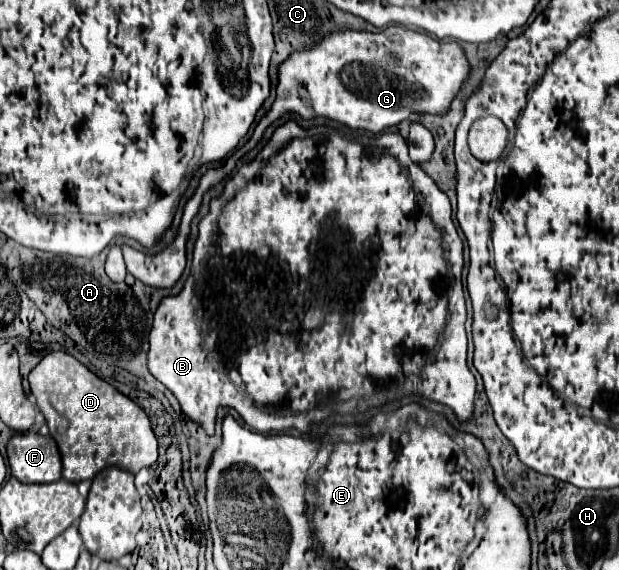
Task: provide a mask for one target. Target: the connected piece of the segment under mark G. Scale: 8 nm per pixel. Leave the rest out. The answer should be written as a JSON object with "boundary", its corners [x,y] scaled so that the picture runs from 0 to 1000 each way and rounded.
{"boundary":[[[628,46],[619,56],[551,56],[551,60],[535,60],[532,67],[522,67],[522,74],[515,74],[512,81],[506,81],[506,88],[496,91],[483,91],[473,95],[467,105],[460,105],[451,116],[451,151],[447,151],[447,172],[435,193],[435,200],[415,218],[410,226],[409,239],[370,275],[370,281],[347,298],[334,298],[331,309],[325,312],[315,340],[305,347],[305,354],[299,358],[296,368],[296,382],[289,393],[289,411],[283,418],[283,425],[276,432],[270,432],[263,442],[257,442],[254,449],[237,449],[231,442],[221,442],[208,432],[199,432],[199,449],[202,449],[202,463],[205,463],[205,477],[215,481],[221,491],[228,491],[237,502],[247,505],[279,505],[286,498],[286,491],[292,488],[299,467],[302,467],[302,418],[305,418],[305,404],[309,404],[309,386],[321,375],[328,344],[338,330],[351,326],[376,295],[380,284],[389,279],[396,270],[405,265],[418,246],[425,242],[425,232],[444,214],[451,211],[457,200],[473,196],[483,200],[489,211],[502,211],[502,207],[532,207],[541,214],[551,214],[570,228],[596,228],[603,235],[641,221],[645,214],[658,211],[667,196],[677,200],[722,200],[729,189],[732,172],[738,168],[738,161],[745,158],[748,144],[758,137],[761,130],[761,112],[748,91],[748,84],[738,74],[712,74],[696,67],[693,60],[683,56],[670,56],[670,53],[658,53],[651,46]]]}

